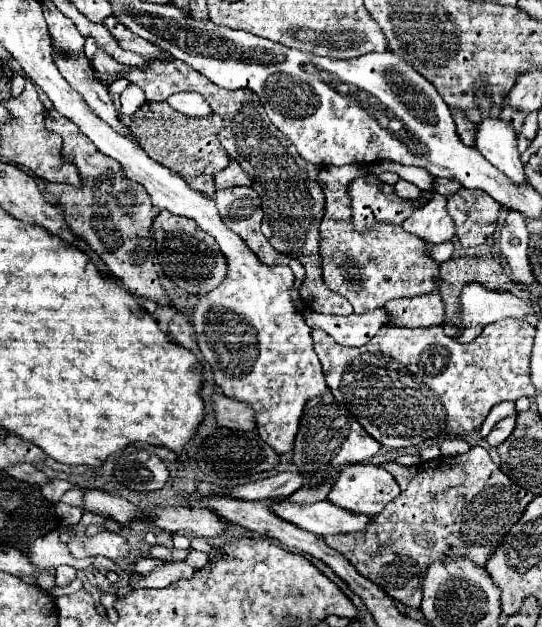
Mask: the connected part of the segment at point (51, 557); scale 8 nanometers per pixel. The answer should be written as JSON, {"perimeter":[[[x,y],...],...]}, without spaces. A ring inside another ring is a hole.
{"perimeter":[[[48,533],[44,537],[38,537],[28,551],[30,563],[36,567],[60,567],[60,565],[70,565],[74,569],[88,569],[94,565],[96,557],[86,557],[86,559],[76,559],[72,557],[70,549],[66,543],[60,541],[60,535]]]}

